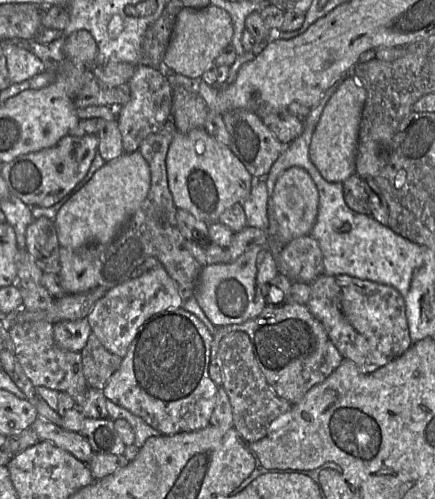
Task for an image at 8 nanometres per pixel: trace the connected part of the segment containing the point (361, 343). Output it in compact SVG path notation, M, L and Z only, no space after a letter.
M321 275L311 284L307 307L324 327L329 339L344 359L352 361L363 374L370 374L405 353L412 345L406 306L402 295L393 287L349 275Z

